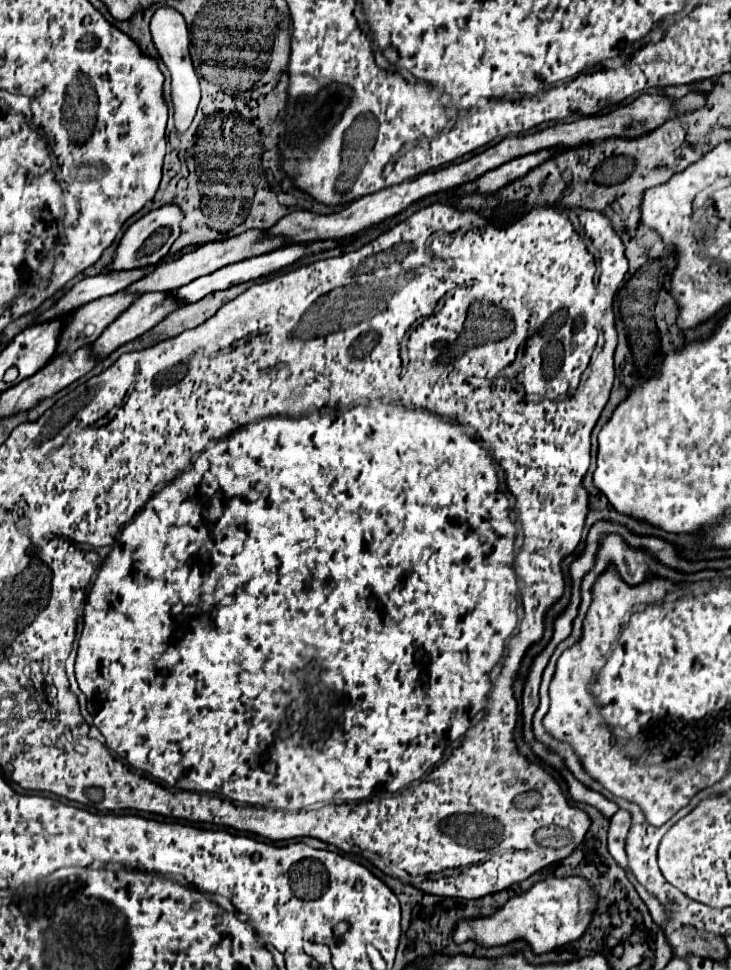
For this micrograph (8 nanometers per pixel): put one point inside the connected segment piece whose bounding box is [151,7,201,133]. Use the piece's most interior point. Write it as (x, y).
(169, 30)

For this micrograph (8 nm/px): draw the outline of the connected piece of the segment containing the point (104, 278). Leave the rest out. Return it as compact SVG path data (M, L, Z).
M149 265L149 267L139 267L139 269L129 269L129 271L103 271L95 277L87 277L83 281L79 281L77 285L73 285L71 291L67 291L57 305L53 305L49 311L45 311L37 321L47 321L47 319L55 319L57 315L67 315L71 311L75 311L77 307L95 301L103 295L111 295L117 291L127 289L131 283L135 283L137 279L141 279L141 275L145 275L145 271L151 271L157 265Z

